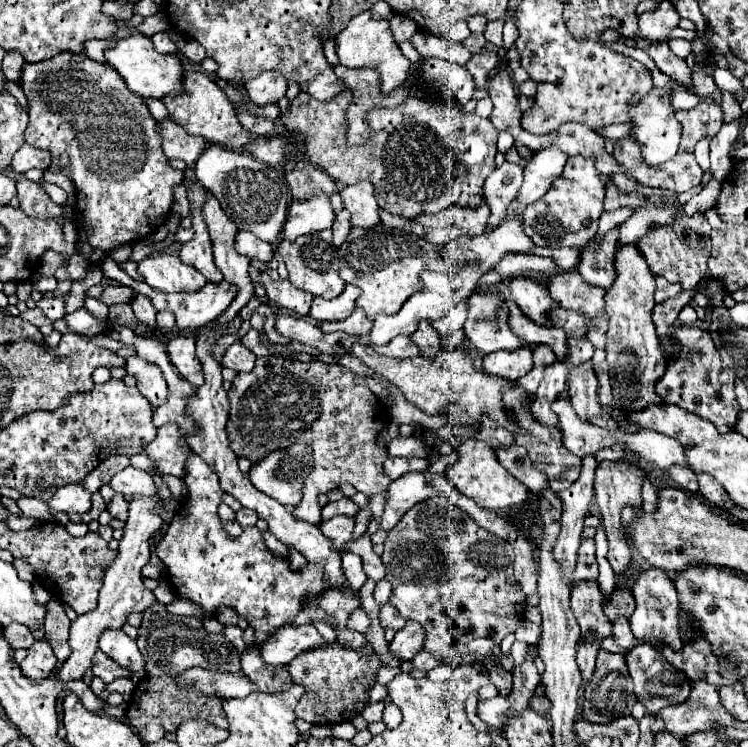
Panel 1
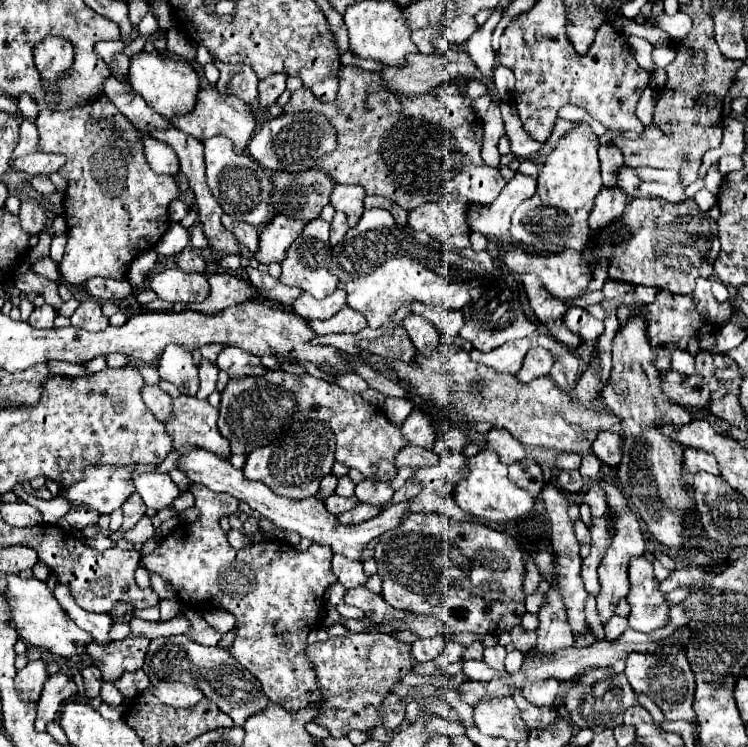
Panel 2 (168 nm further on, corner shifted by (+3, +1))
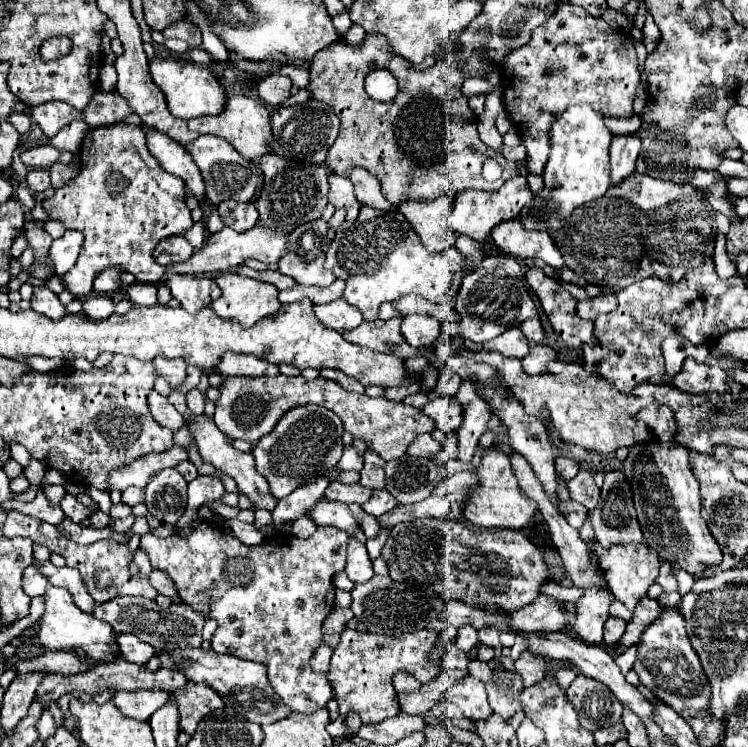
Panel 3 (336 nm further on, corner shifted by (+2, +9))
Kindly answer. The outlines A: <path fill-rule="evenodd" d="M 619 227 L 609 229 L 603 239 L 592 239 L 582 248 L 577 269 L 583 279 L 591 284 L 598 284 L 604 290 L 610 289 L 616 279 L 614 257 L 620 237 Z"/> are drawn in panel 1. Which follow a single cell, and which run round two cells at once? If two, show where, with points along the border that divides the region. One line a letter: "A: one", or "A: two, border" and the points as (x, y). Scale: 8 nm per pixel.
A: one

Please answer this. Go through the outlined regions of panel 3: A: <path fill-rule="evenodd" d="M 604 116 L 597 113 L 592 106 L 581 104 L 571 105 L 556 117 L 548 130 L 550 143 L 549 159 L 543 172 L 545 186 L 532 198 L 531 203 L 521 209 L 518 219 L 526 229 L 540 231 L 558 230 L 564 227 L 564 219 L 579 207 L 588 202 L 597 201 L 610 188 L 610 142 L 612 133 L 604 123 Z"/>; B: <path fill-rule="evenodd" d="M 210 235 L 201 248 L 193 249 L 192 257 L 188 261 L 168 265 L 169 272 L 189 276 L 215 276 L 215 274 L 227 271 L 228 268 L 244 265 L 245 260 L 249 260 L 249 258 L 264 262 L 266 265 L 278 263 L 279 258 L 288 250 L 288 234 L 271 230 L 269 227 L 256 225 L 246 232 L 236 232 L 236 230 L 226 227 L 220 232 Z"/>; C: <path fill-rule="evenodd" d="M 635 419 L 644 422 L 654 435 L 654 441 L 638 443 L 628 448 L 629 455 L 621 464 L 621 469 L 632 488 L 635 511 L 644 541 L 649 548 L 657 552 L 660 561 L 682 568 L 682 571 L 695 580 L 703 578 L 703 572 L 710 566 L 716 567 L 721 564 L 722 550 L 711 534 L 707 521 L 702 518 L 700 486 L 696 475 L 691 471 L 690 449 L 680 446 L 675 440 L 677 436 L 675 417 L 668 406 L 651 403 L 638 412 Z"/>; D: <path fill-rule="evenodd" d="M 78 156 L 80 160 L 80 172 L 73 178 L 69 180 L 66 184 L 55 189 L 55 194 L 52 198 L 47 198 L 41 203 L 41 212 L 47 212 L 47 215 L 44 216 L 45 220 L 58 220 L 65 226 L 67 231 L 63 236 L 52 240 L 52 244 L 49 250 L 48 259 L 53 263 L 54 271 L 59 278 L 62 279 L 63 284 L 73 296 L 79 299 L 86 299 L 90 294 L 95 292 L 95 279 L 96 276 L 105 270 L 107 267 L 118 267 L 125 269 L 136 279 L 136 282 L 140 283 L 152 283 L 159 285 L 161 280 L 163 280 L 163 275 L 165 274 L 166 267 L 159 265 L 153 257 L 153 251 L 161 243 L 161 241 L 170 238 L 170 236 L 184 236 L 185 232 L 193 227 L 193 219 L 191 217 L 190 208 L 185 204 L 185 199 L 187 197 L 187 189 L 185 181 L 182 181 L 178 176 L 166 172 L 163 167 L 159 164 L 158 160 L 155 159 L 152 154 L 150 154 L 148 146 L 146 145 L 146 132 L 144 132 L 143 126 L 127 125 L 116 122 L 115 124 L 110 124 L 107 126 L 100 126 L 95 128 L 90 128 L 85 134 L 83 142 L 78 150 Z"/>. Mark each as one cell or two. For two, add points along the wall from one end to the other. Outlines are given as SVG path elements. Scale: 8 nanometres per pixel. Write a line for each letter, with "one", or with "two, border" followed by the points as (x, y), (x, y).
A: one
B: one
C: one
D: two, border (67, 230), (78, 230), (82, 234), (83, 240), (76, 261), (62, 278)

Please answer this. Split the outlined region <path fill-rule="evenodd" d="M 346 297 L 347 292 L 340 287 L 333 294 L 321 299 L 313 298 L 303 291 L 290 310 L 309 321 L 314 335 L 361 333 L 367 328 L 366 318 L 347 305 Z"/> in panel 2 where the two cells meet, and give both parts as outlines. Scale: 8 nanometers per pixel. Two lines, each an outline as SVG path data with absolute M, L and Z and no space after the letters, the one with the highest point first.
M338 289L333 294L325 298L313 298L308 292L302 292L301 296L295 300L290 310L306 321L328 320L339 310L343 310L346 303L347 292Z
M344 306L332 318L328 320L309 321L314 335L328 335L332 333L357 334L367 328L367 321L363 314L353 310L350 306Z

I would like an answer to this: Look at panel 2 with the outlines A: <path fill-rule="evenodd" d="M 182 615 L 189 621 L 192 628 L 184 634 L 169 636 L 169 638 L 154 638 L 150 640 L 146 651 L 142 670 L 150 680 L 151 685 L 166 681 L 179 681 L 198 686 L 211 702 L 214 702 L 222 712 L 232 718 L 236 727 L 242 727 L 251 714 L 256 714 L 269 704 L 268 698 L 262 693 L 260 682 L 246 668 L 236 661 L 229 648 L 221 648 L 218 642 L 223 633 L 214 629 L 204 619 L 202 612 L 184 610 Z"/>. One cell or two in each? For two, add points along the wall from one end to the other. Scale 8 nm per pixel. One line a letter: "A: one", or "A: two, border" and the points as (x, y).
A: two, border (185, 633), (203, 645), (216, 646)

